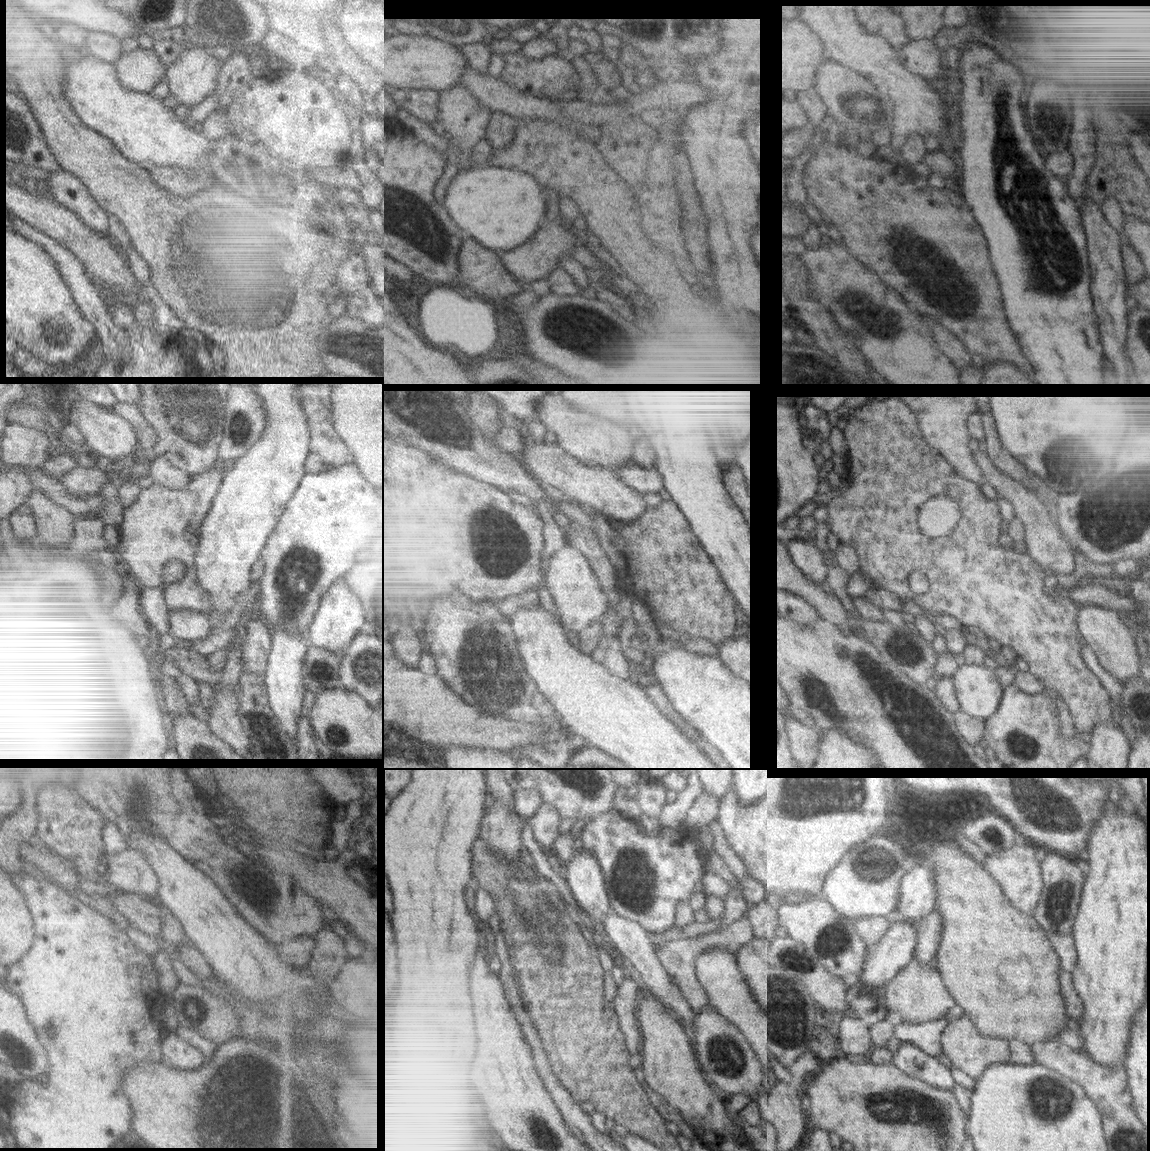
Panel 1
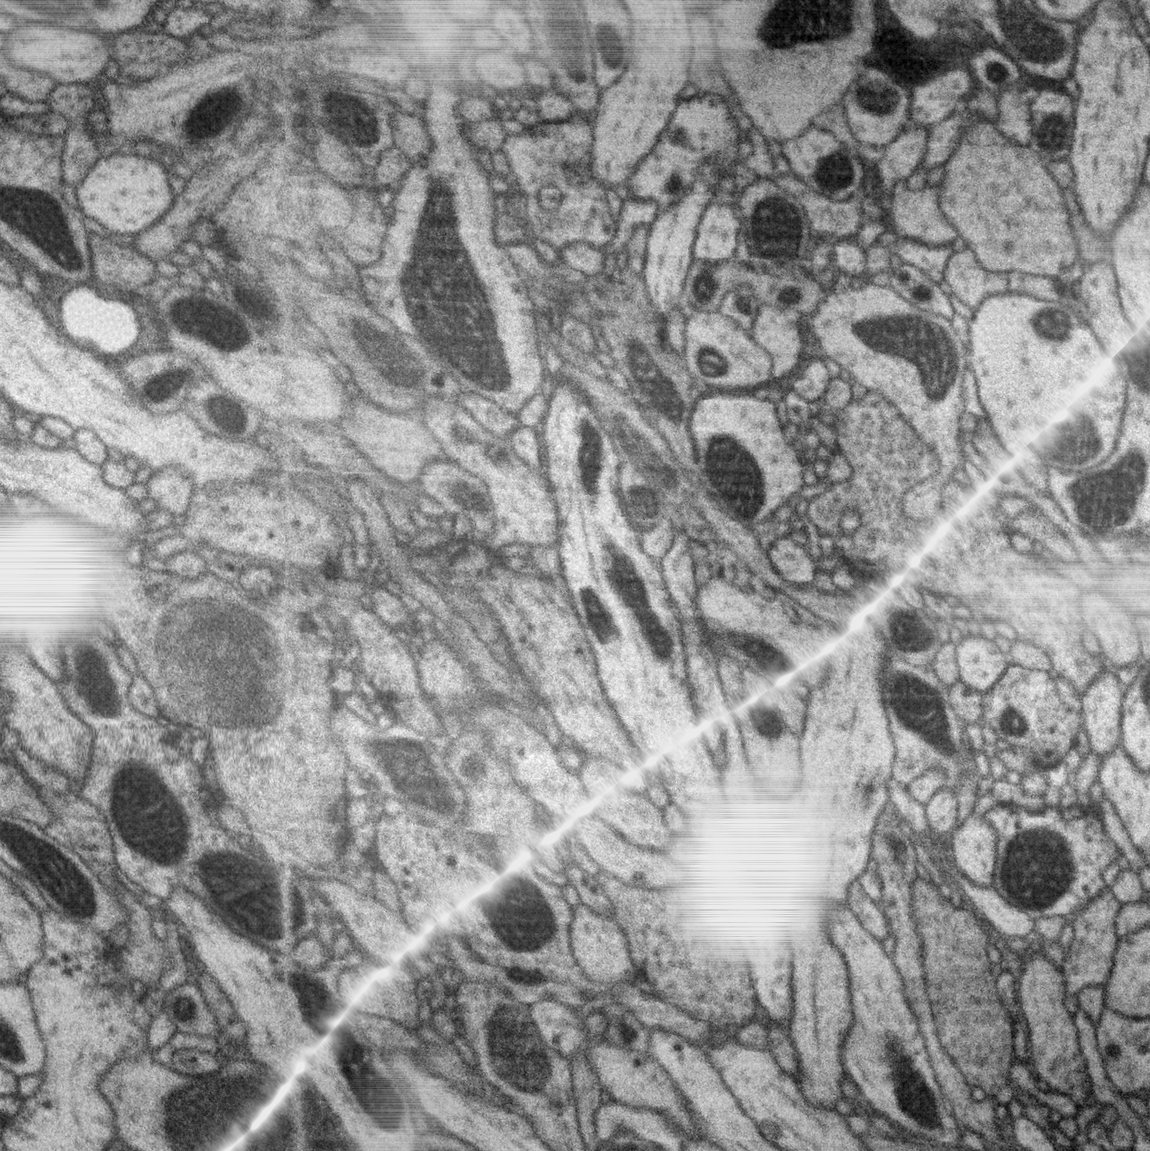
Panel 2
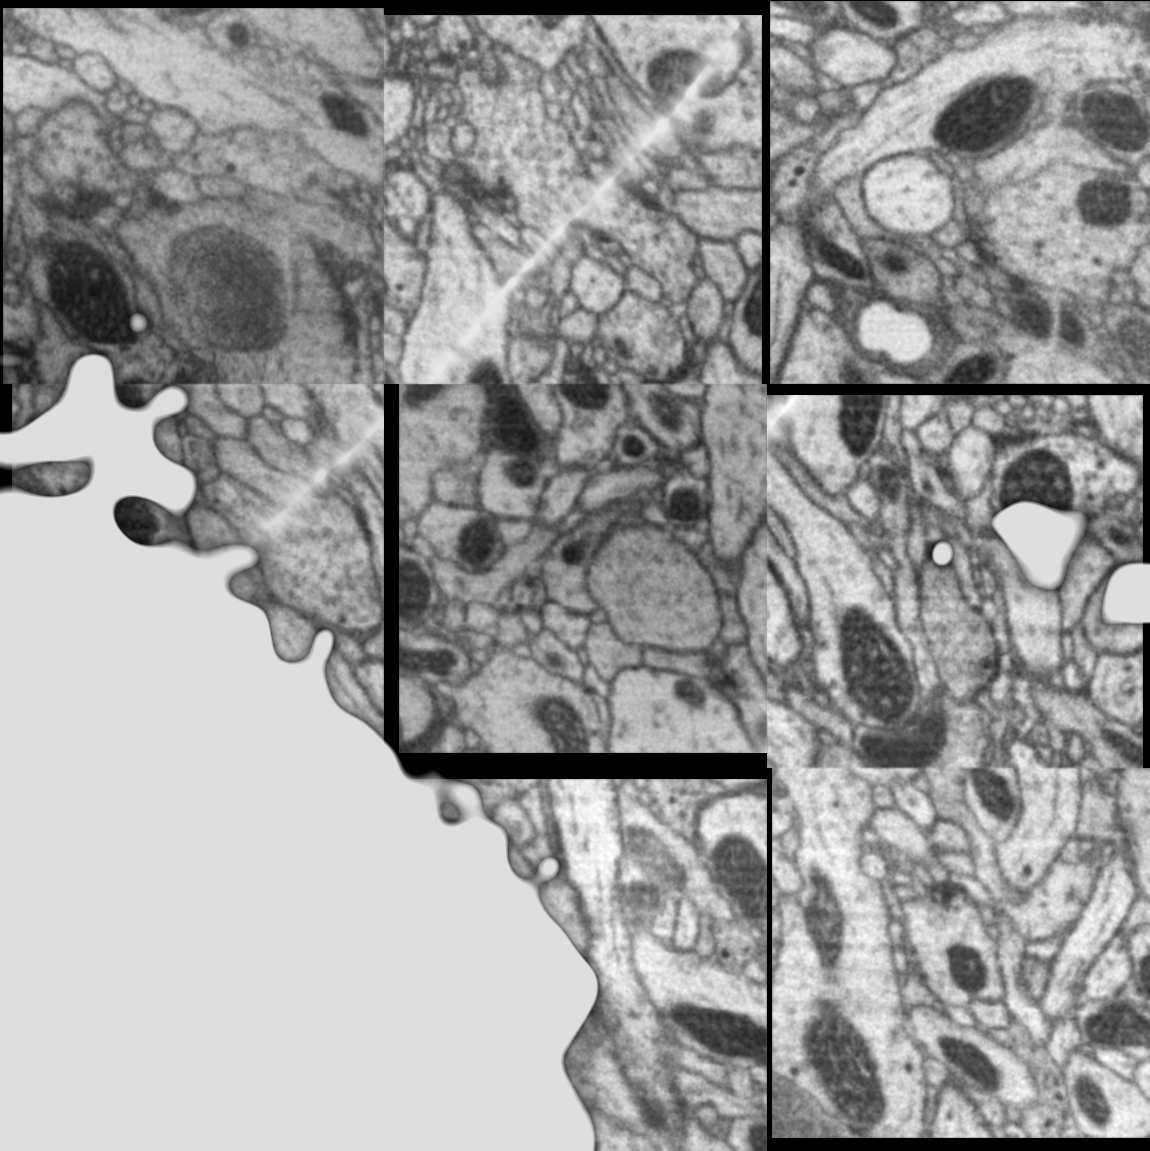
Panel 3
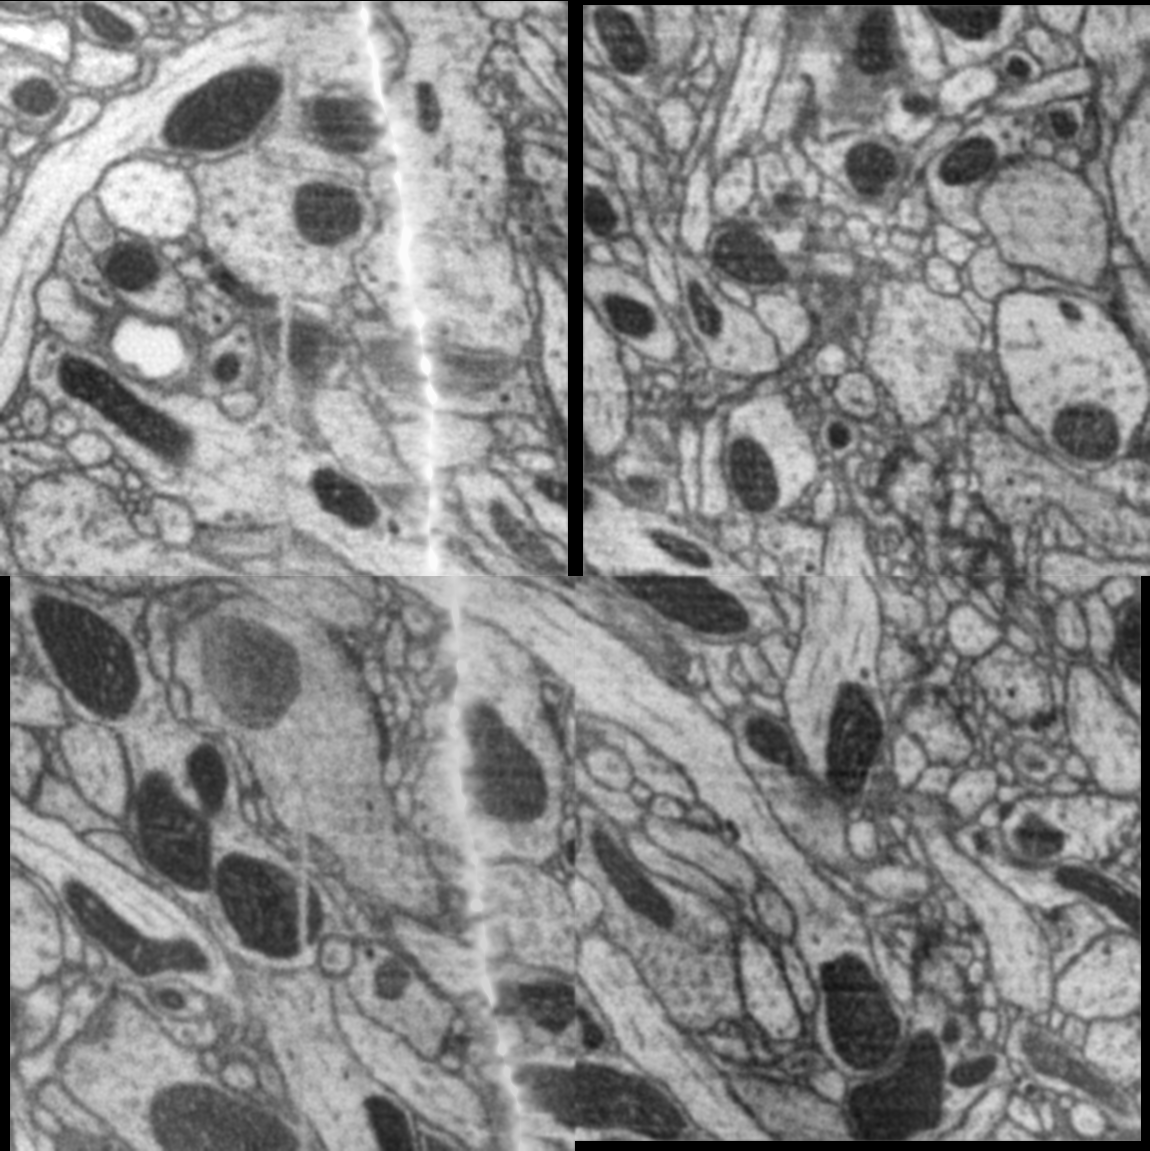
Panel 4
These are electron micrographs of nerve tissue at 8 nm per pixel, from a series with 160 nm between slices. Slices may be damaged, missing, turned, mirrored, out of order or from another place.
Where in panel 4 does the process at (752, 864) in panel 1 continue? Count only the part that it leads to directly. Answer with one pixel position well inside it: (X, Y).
(1117, 749)

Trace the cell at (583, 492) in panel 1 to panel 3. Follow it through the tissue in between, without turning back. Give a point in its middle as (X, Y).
(236, 457)

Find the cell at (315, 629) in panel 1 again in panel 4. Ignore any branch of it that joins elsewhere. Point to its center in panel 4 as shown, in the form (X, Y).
(734, 190)

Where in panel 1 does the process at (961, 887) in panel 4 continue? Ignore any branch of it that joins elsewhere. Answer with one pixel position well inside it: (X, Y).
(669, 1068)

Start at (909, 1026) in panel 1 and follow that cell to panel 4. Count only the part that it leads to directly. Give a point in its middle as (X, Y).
(951, 243)

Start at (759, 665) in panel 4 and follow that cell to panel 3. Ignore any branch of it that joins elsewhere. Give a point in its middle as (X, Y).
(389, 347)

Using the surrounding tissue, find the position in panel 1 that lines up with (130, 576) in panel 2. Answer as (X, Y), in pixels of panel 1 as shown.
(143, 179)

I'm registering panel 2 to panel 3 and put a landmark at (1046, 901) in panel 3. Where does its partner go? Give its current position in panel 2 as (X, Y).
(656, 147)

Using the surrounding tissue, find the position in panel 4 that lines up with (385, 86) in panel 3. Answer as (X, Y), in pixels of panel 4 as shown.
(786, 444)

